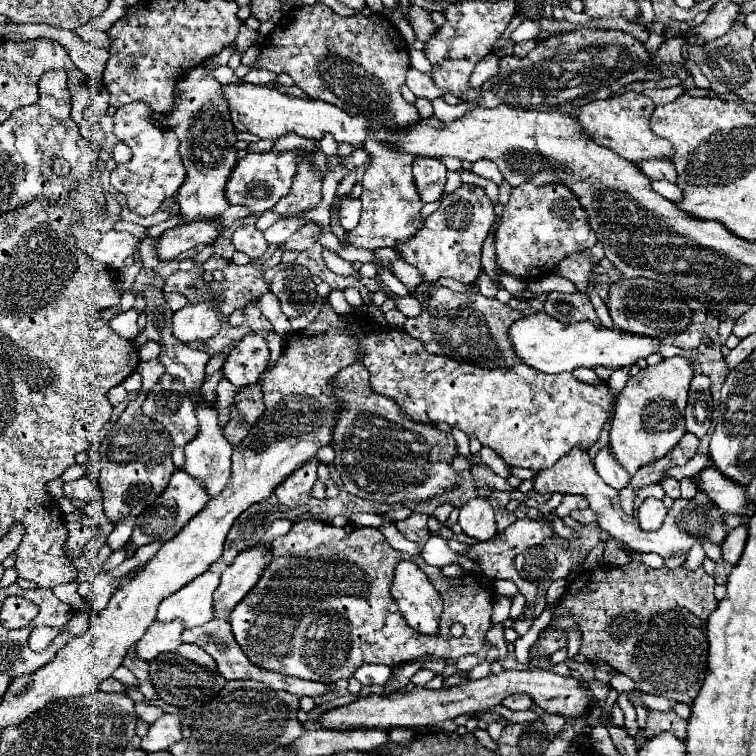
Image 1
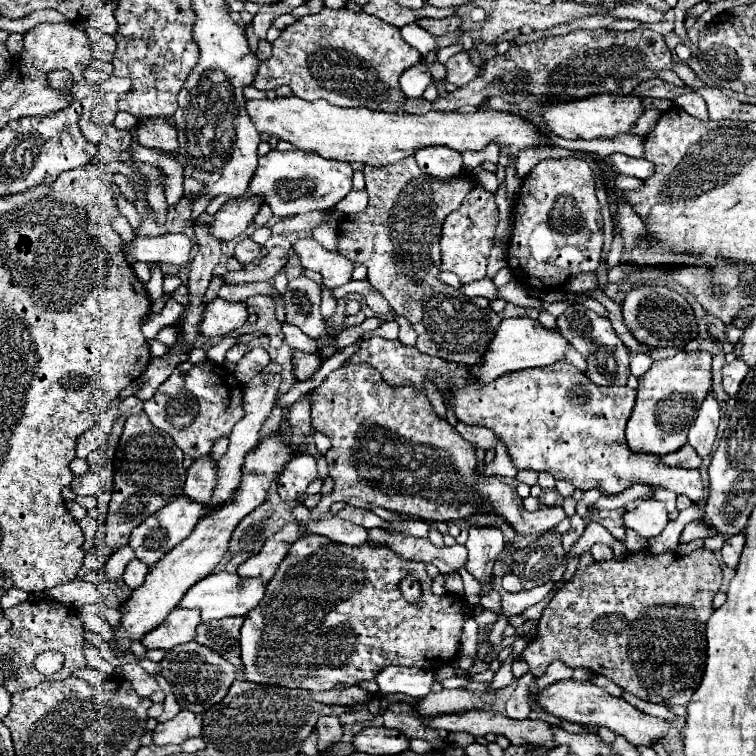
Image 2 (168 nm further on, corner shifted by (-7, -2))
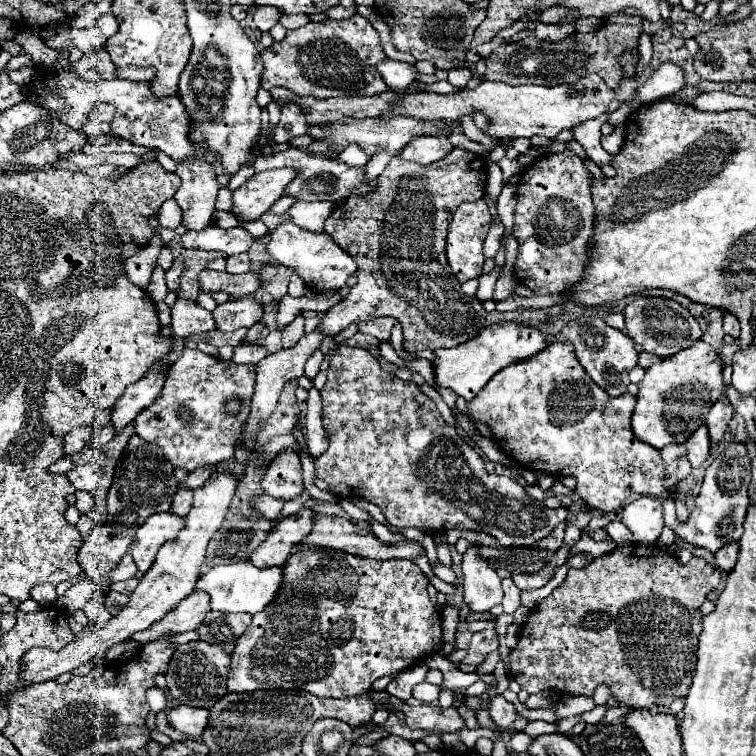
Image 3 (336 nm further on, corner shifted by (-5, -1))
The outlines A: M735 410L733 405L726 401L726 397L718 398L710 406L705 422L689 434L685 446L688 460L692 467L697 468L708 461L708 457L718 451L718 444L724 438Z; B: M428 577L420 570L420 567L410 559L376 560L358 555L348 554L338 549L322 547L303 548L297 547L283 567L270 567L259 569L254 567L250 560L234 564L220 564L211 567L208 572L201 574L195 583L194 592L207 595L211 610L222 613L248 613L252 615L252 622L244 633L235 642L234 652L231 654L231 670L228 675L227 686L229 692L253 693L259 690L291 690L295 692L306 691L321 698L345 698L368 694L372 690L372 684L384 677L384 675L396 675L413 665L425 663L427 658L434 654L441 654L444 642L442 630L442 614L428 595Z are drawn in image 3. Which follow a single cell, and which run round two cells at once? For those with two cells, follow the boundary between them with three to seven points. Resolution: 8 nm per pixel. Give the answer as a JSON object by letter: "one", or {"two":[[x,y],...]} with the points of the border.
{"A":{"two":[[705,422],[710,437],[710,450],[713,453]]},"B":{"two":[[283,567],[281,569],[281,583],[271,601],[253,616]]}}

